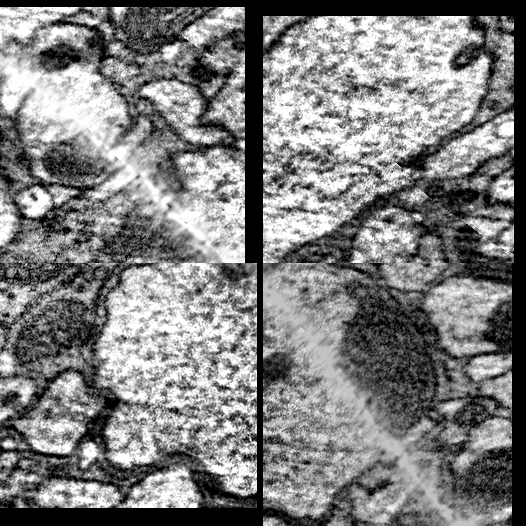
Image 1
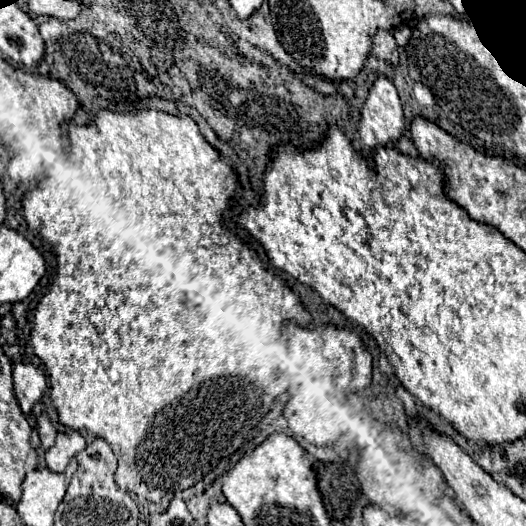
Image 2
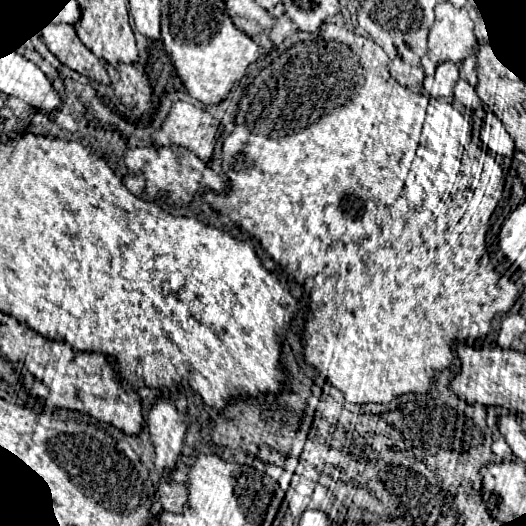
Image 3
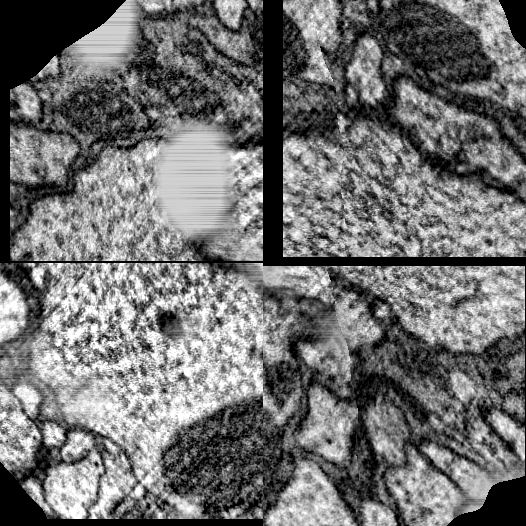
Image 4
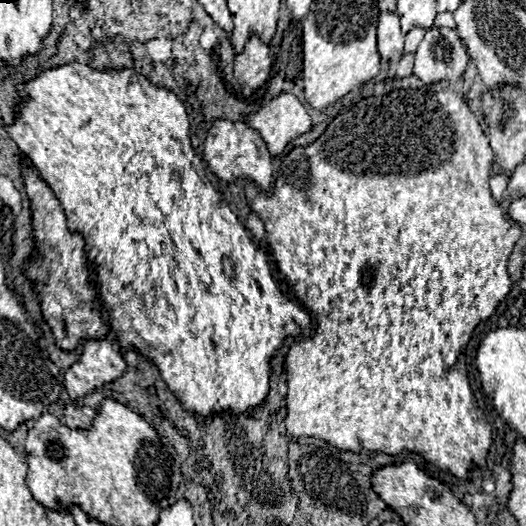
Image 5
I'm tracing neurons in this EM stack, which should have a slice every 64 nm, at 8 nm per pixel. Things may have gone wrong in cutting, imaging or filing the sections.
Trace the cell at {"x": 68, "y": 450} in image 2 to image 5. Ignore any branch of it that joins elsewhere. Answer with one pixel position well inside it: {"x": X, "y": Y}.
{"x": 524, "y": 209}

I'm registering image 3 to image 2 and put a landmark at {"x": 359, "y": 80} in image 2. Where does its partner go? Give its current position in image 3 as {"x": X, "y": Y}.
{"x": 188, "y": 452}

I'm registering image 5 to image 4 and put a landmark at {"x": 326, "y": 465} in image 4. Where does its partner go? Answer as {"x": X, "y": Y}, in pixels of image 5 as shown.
{"x": 296, "y": 92}

